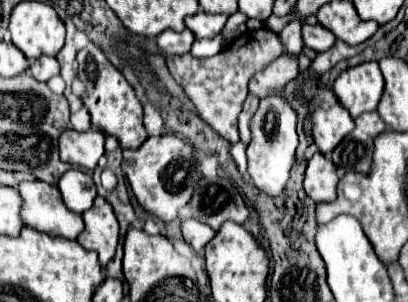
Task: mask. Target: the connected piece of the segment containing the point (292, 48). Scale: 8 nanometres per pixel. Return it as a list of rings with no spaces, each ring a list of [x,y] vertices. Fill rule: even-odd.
[[[294,19],[294,23],[288,23],[288,27],[282,29],[280,39],[282,39],[282,43],[286,45],[286,53],[298,55],[298,53],[302,51],[304,43],[302,43],[300,29],[302,29],[302,19]]]

